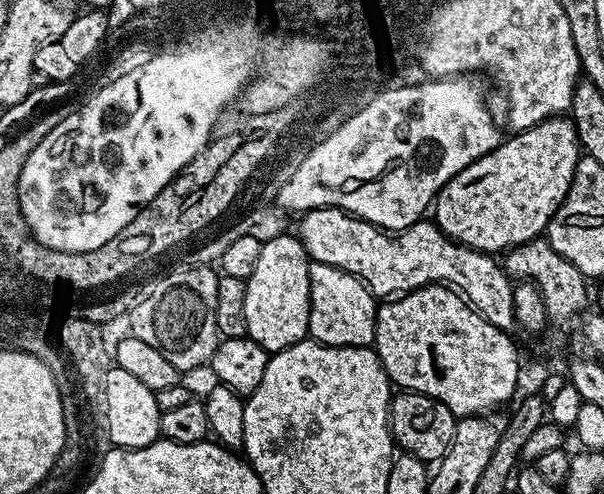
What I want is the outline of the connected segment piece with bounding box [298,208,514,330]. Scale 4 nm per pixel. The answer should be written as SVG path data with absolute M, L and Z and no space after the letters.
M313 208L311 212L305 212L299 217L300 229L298 235L304 243L309 257L317 264L341 268L343 272L349 272L356 276L368 287L368 291L377 298L392 298L397 294L413 292L415 288L424 288L428 284L443 284L451 286L457 293L475 308L476 313L486 322L490 322L495 328L505 330L513 327L512 318L512 290L513 281L506 278L506 273L499 263L496 264L491 255L476 252L467 248L464 244L448 239L435 223L421 222L411 224L403 232L389 234L376 227L375 224L367 224L364 220L344 212L341 208Z

